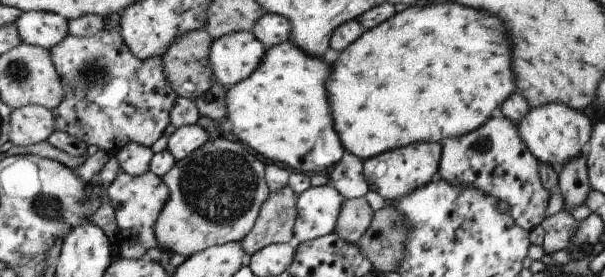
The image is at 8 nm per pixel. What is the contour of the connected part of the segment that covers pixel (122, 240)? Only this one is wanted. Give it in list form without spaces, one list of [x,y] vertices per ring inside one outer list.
[[[119,171],[106,189],[116,218],[114,245],[117,247],[119,258],[142,258],[147,249],[158,248],[153,226],[167,199],[167,190],[161,179],[150,171],[140,176],[130,176]]]

